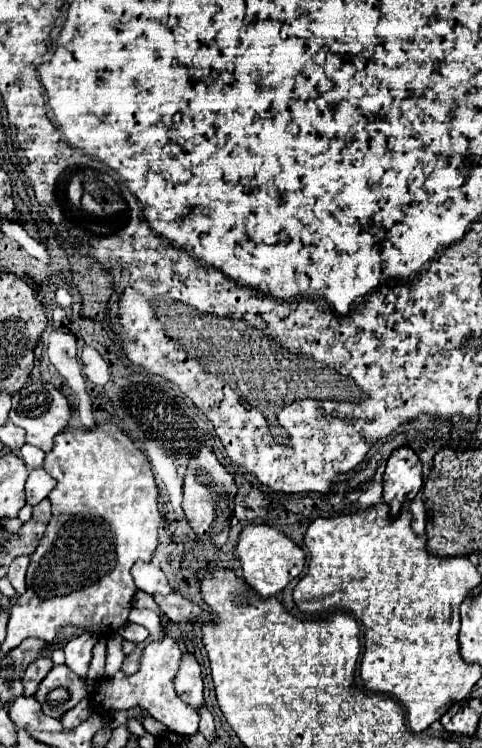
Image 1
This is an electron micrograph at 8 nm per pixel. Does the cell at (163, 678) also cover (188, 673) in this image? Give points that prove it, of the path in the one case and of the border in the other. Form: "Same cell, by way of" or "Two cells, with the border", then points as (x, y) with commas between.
Two cells, with the border (183, 653), (179, 671), (175, 676), (175, 690), (183, 702), (186, 702), (195, 712), (199, 713)

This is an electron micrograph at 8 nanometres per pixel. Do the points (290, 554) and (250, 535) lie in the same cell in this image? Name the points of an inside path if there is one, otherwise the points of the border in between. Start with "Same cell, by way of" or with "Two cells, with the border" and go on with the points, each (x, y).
Same cell, by way of (280, 550)

